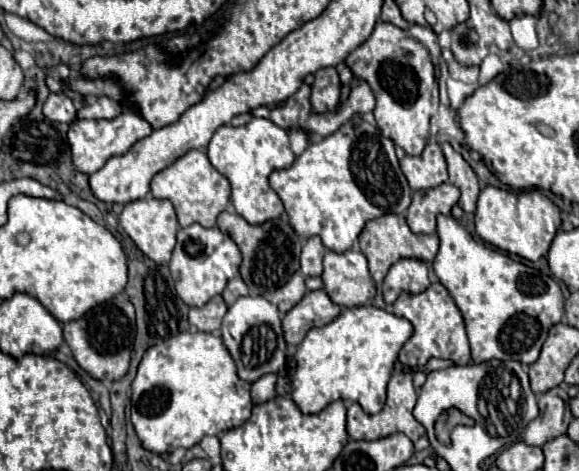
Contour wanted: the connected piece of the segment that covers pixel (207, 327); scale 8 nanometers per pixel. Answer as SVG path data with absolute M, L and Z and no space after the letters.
M213 296L205 308L191 308L189 312L189 324L195 326L201 332L215 332L221 328L221 320L227 312L227 304L221 296Z

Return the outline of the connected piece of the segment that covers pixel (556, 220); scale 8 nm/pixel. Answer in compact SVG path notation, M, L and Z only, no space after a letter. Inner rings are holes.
M485 186L477 200L475 232L491 246L537 262L547 254L557 230L561 226L559 208L541 192L509 192L495 186Z

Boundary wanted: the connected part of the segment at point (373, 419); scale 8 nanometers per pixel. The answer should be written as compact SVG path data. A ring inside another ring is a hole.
M405 370L393 372L391 380L389 380L389 390L387 390L387 402L379 414L365 414L357 402L349 404L349 408L347 408L347 432L353 440L379 440L379 438L385 438L389 434L403 432L413 442L417 442L421 436L425 436L425 428L413 416L415 402L417 402L417 392L413 388L413 374L405 372Z

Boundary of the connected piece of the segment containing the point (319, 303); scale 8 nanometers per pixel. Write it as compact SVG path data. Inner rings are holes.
M323 290L307 292L299 304L295 304L283 318L283 332L287 344L299 346L305 332L313 326L325 326L339 316L341 308L331 302Z

